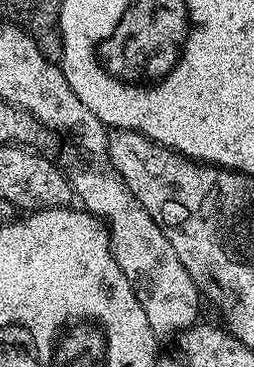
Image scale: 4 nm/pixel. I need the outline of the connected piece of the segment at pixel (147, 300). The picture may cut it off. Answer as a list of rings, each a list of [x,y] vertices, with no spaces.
[[[110,167],[103,168],[80,169],[76,174],[71,174],[73,194],[78,201],[80,197],[79,204],[87,212],[104,222],[114,259],[129,281],[134,283],[136,298],[142,311],[146,311],[146,319],[150,319],[152,330],[161,338],[171,333],[179,335],[197,324],[196,308],[202,302],[202,294],[190,279],[186,267],[182,267],[182,259],[178,259],[170,239],[162,235],[158,223],[146,215],[142,203],[136,201],[124,180]]]

